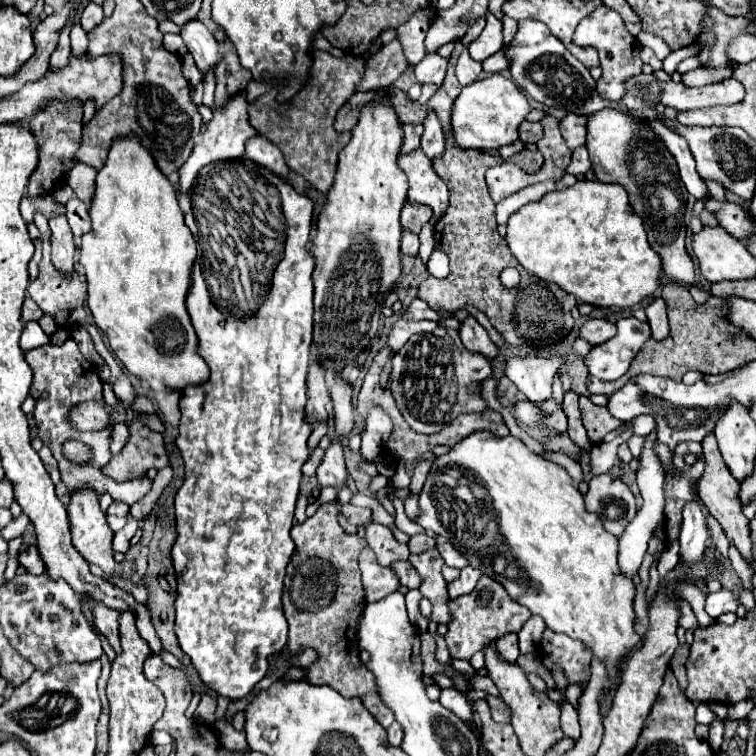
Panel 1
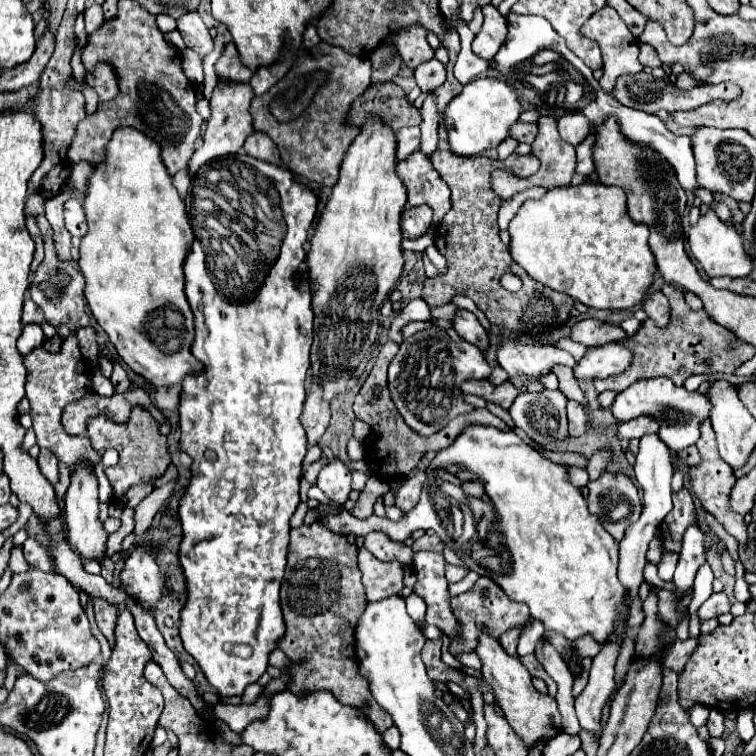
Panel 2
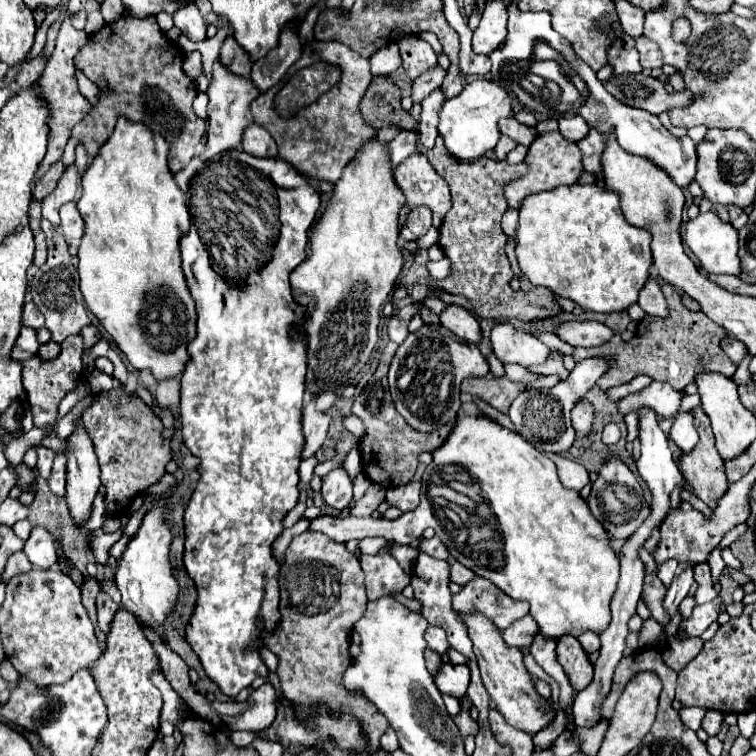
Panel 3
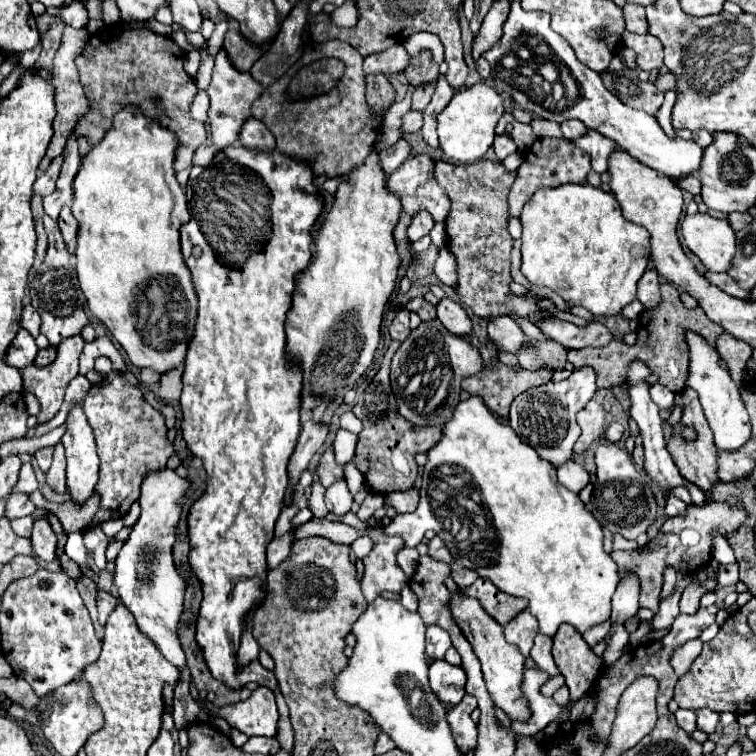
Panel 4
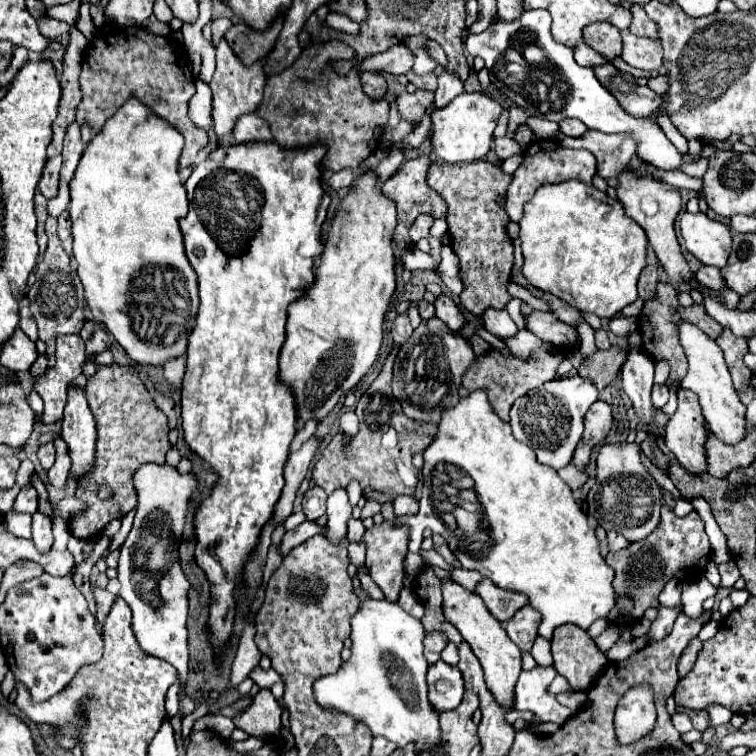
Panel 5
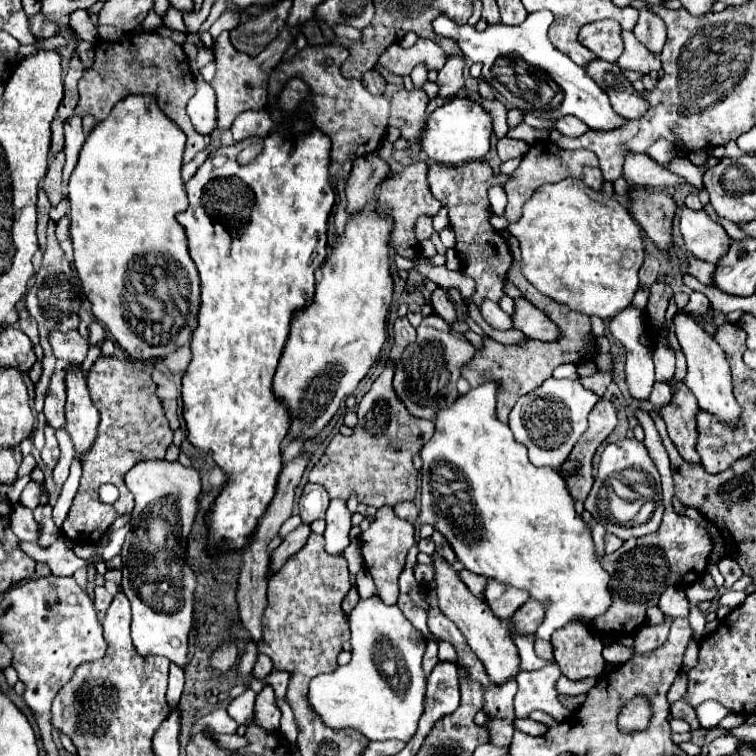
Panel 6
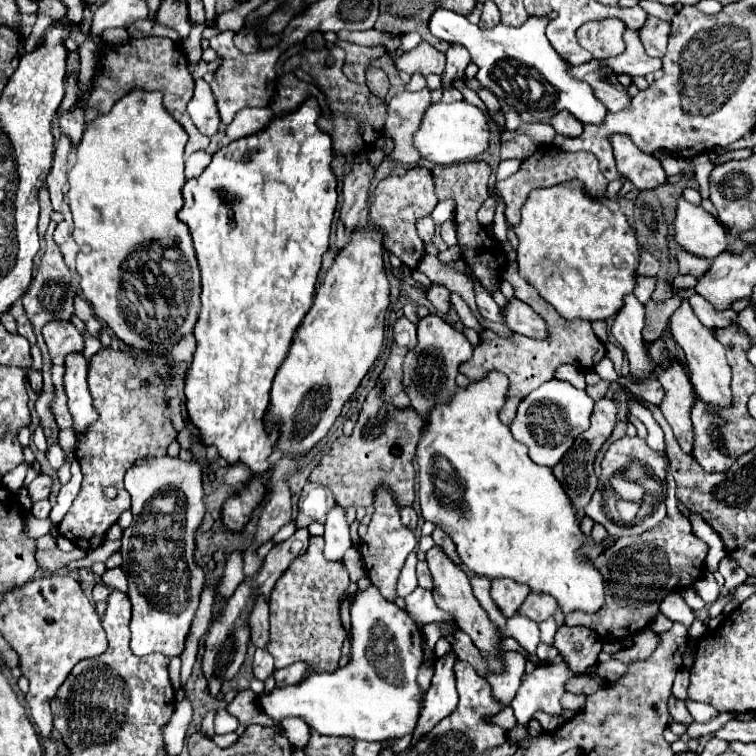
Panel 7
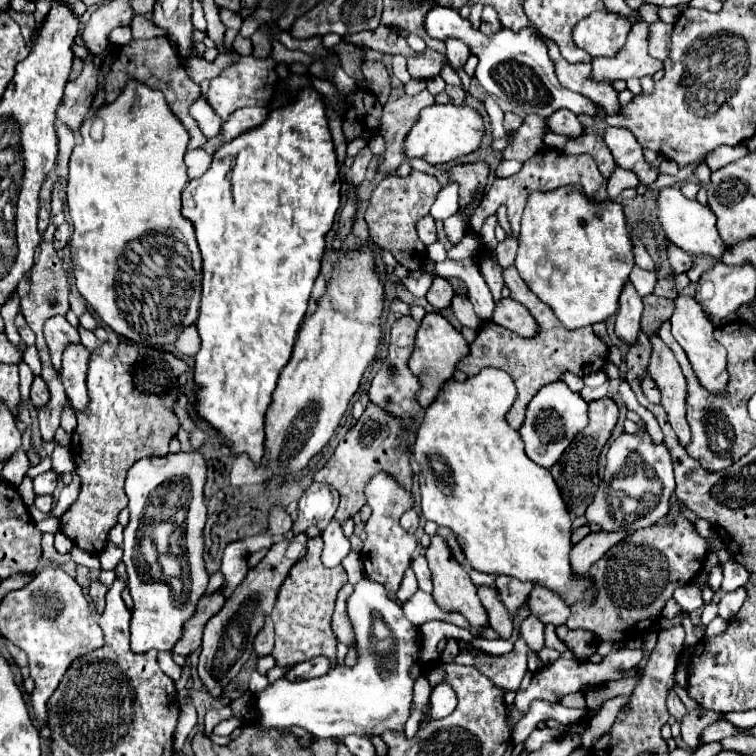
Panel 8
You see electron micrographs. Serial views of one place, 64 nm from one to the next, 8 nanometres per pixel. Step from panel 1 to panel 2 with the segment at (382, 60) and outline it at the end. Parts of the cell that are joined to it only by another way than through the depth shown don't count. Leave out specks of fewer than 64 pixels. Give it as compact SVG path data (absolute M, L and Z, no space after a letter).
M398 56L398 58L396 58L394 62L390 62L386 68L372 72L372 82L390 82L390 80L396 76L400 64L402 64L402 60L400 60L400 56Z

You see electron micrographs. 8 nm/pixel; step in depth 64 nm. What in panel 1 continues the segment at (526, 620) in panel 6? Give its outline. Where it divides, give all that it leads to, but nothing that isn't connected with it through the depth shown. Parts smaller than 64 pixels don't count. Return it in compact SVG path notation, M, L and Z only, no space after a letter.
M510 632L508 636L502 636L500 640L496 640L496 648L498 648L498 654L508 662L516 662L516 658L520 656L518 636L514 632Z

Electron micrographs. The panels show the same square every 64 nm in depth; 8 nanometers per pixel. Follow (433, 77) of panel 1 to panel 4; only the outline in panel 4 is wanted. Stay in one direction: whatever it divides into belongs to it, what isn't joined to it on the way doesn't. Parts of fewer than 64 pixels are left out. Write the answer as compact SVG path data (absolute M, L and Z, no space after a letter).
M434 84L418 86L418 88L412 92L412 110L424 112L424 108L428 106L428 100L432 98L432 92L434 92Z

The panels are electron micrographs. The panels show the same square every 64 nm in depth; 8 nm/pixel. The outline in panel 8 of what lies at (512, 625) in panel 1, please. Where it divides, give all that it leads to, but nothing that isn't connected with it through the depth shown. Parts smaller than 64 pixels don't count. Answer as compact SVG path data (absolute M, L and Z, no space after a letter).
M498 576L496 578L496 588L500 594L500 600L508 608L510 614L514 614L528 598L528 592L534 588L532 582L520 582L512 576Z

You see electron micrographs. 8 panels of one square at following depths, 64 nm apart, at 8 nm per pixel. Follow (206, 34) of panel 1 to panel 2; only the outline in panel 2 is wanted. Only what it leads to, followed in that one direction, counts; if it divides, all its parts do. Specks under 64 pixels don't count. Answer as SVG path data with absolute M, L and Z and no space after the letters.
M188 12L188 14L180 16L180 20L176 20L176 22L178 22L178 30L188 48L196 50L200 56L204 56L212 50L212 36L208 34L208 28L202 22L198 12Z

